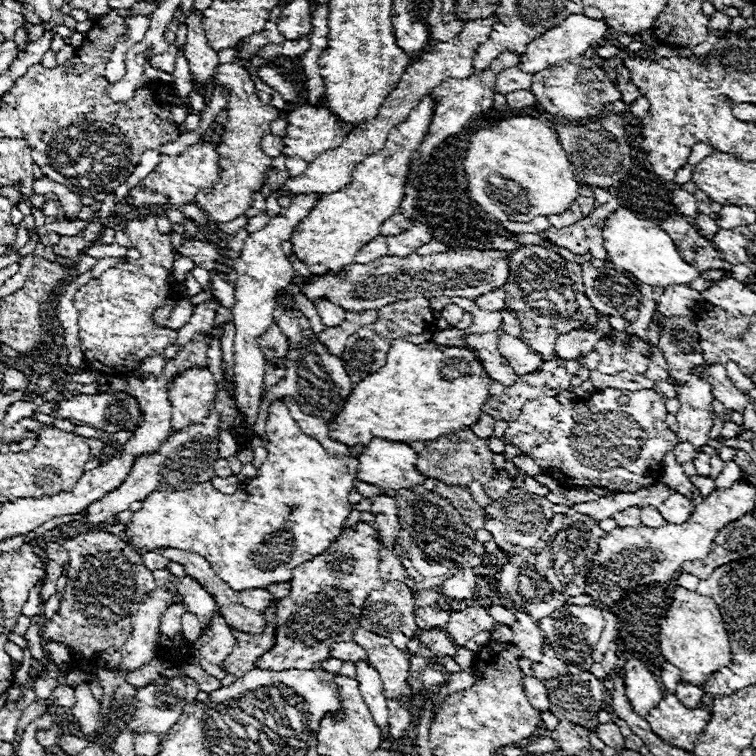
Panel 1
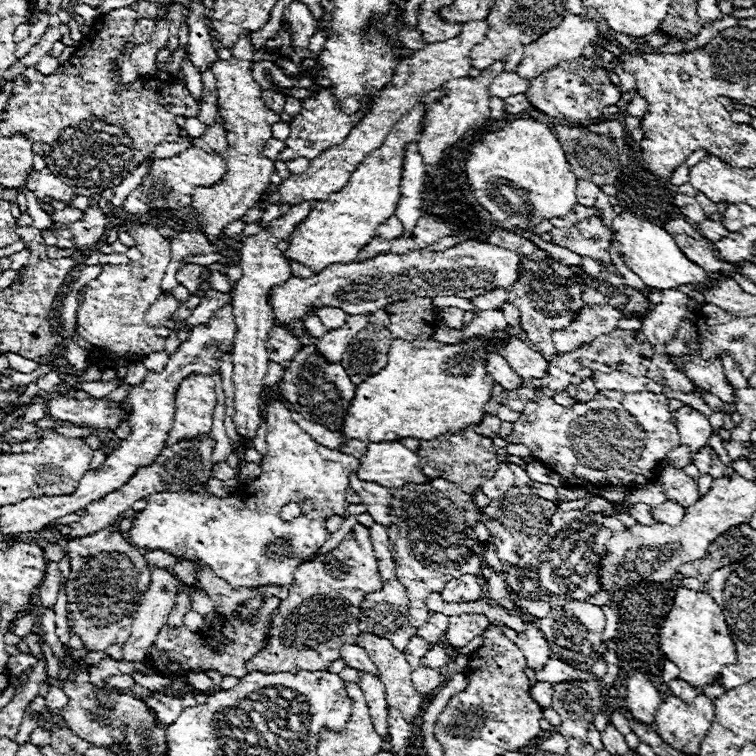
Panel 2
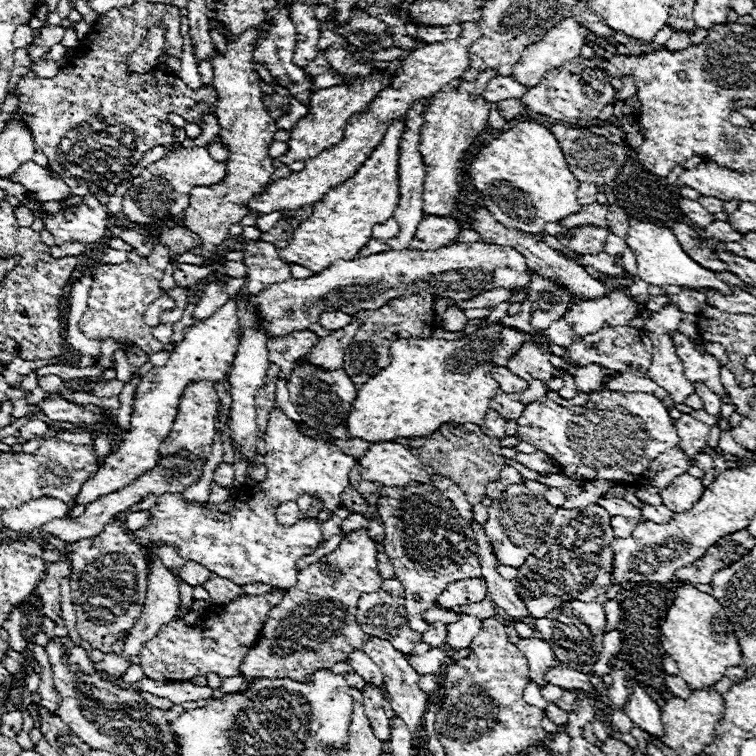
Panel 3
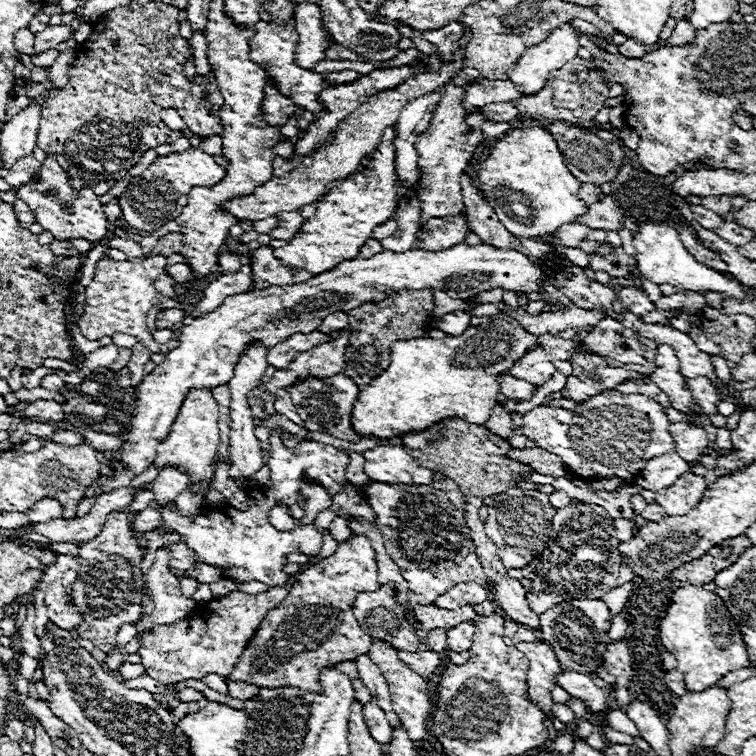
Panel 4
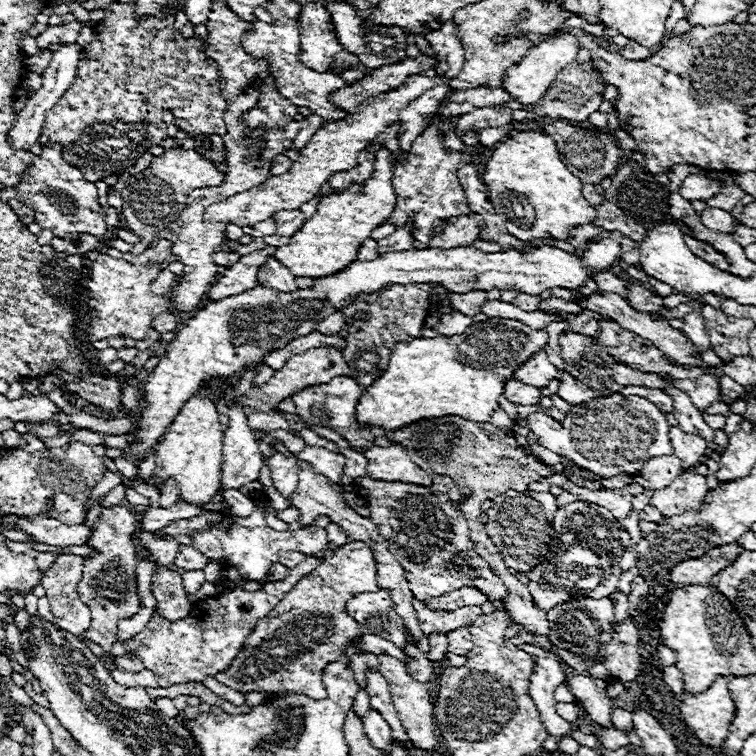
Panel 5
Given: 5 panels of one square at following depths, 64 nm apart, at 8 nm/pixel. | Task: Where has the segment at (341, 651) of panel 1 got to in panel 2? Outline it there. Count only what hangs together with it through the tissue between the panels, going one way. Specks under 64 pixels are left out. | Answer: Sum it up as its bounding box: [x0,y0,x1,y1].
[340,644,378,676]

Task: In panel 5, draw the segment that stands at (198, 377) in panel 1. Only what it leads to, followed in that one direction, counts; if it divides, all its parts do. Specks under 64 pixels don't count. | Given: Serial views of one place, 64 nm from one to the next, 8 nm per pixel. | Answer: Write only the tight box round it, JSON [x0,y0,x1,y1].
[148,396,222,506]

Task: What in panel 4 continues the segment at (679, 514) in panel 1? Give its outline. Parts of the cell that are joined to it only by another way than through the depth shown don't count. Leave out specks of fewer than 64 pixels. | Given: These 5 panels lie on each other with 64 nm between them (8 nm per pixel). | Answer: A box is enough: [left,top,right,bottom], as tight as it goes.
[640,504,666,522]

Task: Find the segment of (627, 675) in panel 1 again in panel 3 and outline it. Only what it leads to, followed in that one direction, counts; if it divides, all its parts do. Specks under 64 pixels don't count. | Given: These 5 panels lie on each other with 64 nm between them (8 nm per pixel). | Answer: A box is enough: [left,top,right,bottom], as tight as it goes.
[624,684,664,740]

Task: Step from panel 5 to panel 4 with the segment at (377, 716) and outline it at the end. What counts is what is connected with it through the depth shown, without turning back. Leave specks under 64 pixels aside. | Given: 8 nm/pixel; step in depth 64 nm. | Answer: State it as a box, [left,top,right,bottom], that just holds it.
[362,700,392,744]

